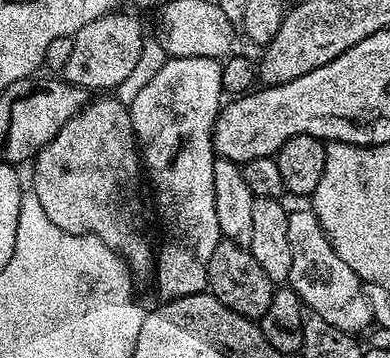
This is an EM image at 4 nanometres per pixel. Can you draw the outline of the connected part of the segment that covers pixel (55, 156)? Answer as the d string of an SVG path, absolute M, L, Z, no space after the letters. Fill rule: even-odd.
M103 97L94 98L92 101L86 103L83 110L81 110L81 112L78 113L78 115L76 115L75 117L71 117L71 121L67 121L67 125L63 125L63 129L59 129L59 133L57 134L57 136L55 136L55 138L53 138L53 140L51 140L46 147L42 147L41 152L38 153L38 155L36 155L35 158L32 160L31 166L33 166L33 183L31 183L31 189L39 197L39 205L43 205L43 213L47 213L47 217L51 217L51 221L55 225L59 225L59 229L63 229L64 231L70 231L73 235L97 235L99 237L99 241L103 241L103 245L107 245L114 251L114 253L120 255L121 258L124 259L125 264L129 266L129 270L130 272L132 272L134 276L140 277L140 275L147 274L148 271L150 274L150 272L152 272L155 267L154 260L151 258L151 251L149 255L149 239L147 236L144 235L143 232L141 232L141 223L139 220L137 220L137 203L136 203L137 191L135 188L132 187L131 184L129 184L129 179L135 178L136 175L139 173L142 174L143 160L139 154L139 144L137 142L137 134L134 133L133 131L133 119L129 115L128 106L126 106L124 102L121 104L120 101L117 99L99 99L99 98L103 98Z

